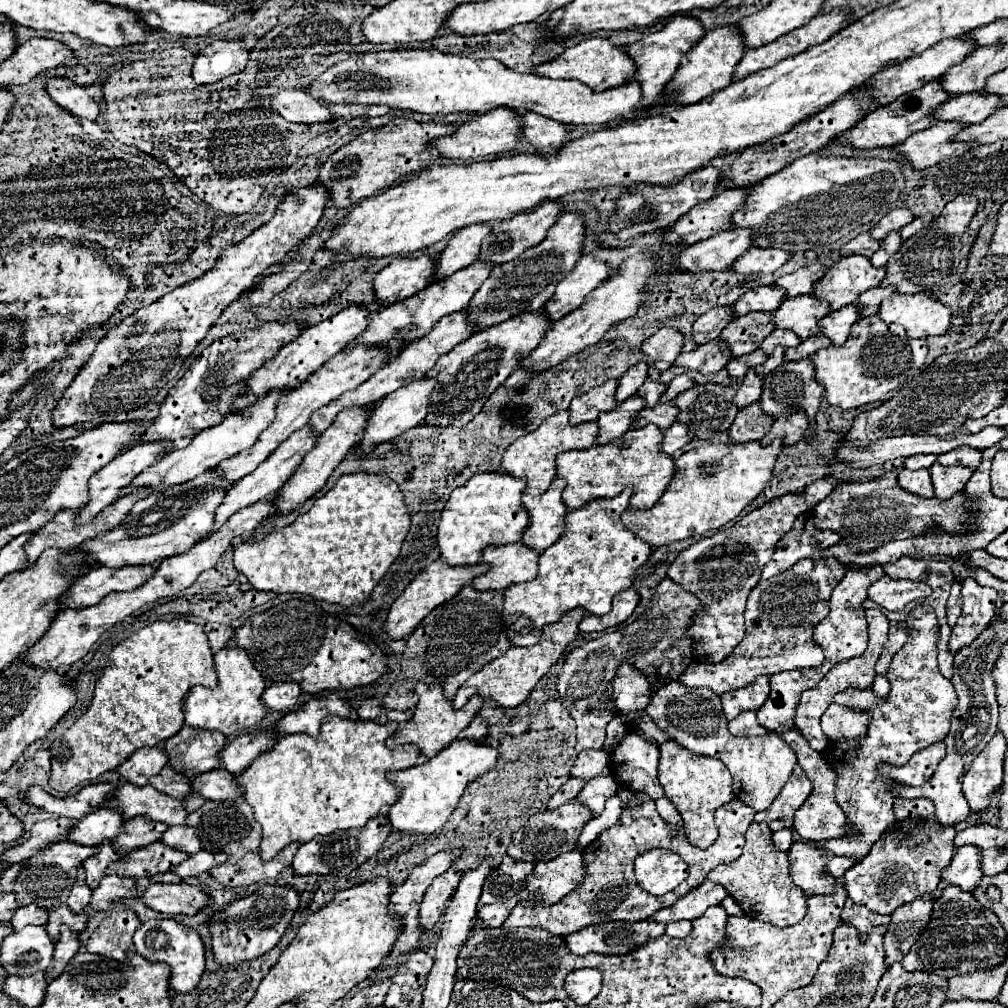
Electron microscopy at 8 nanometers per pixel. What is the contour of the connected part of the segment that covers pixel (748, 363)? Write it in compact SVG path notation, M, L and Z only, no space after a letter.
M757 349L757 351L753 351L753 353L749 353L749 355L735 357L735 359L727 365L727 371L729 371L731 377L737 377L737 379L739 379L739 377L743 377L743 375L747 373L747 369L765 363L765 359L767 359L767 355L765 355L761 349Z

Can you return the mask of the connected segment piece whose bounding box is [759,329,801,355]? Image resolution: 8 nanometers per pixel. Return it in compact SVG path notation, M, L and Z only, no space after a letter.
M775 329L769 337L765 337L765 341L759 345L767 355L773 353L773 349L777 345L785 345L785 347L797 347L801 343L801 339L797 335L793 335L791 331L787 329Z

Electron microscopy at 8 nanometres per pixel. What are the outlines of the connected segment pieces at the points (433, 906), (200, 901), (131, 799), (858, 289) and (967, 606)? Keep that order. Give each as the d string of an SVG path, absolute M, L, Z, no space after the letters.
M453 869L439 875L431 883L431 887L427 889L427 893L423 897L421 909L419 909L419 923L421 923L423 931L431 931L437 925L437 921L439 921L443 909L447 907L447 901L451 899L457 885L459 885L459 873Z
M153 883L147 887L143 901L147 903L147 907L165 915L177 915L177 913L195 915L213 903L203 889L187 883L179 885Z
M125 783L115 789L115 801L123 809L123 819L145 815L153 821L161 821L169 825L185 825L187 819L187 811L181 799L161 795L151 785L137 787Z
M863 255L841 257L815 285L813 295L827 301L831 309L841 309L855 303L863 291L877 287L883 277L885 267L873 267Z
M975 579L963 581L963 613L953 627L953 635L949 639L949 651L957 653L961 647L967 647L985 631L985 625L991 623L995 615L997 591L991 587L981 587Z

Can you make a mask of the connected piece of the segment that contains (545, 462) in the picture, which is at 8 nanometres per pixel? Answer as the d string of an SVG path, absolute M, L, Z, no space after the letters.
M559 411L553 417L545 419L535 431L531 431L529 435L517 439L515 443L511 443L509 449L505 451L501 467L503 467L503 471L507 471L507 473L511 473L515 477L525 477L527 479L525 493L541 495L541 493L547 491L547 487L555 479L555 457L559 453L563 453L563 451L593 447L597 443L597 435L599 435L597 421L571 425L569 423L569 413L567 411Z

